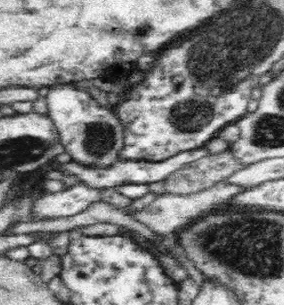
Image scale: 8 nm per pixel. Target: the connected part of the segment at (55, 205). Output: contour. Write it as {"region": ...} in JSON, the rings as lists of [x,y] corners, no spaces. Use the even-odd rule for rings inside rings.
{"region":[[[81,182],[59,192],[44,191],[42,198],[36,200],[34,213],[38,213],[36,220],[72,216],[84,212],[88,206],[102,200],[104,200],[104,189]]]}

